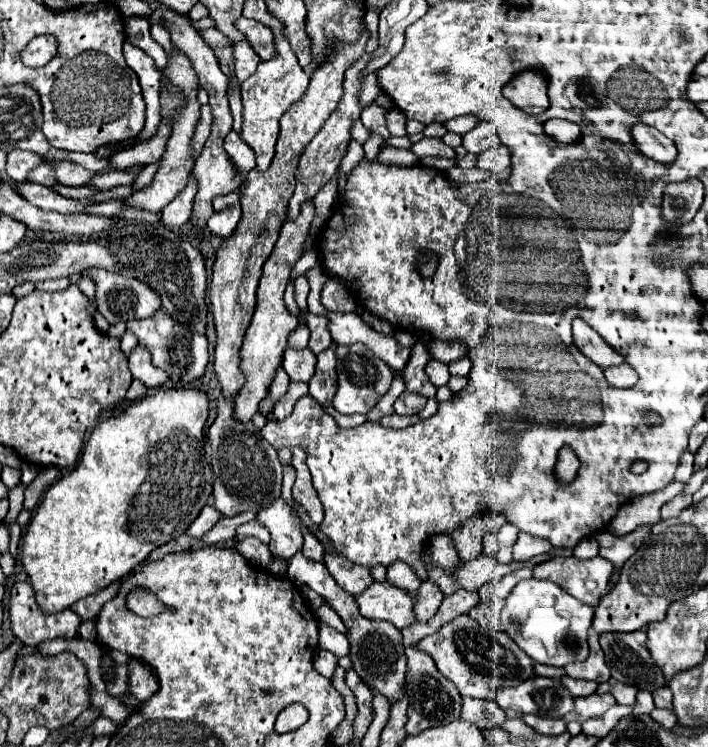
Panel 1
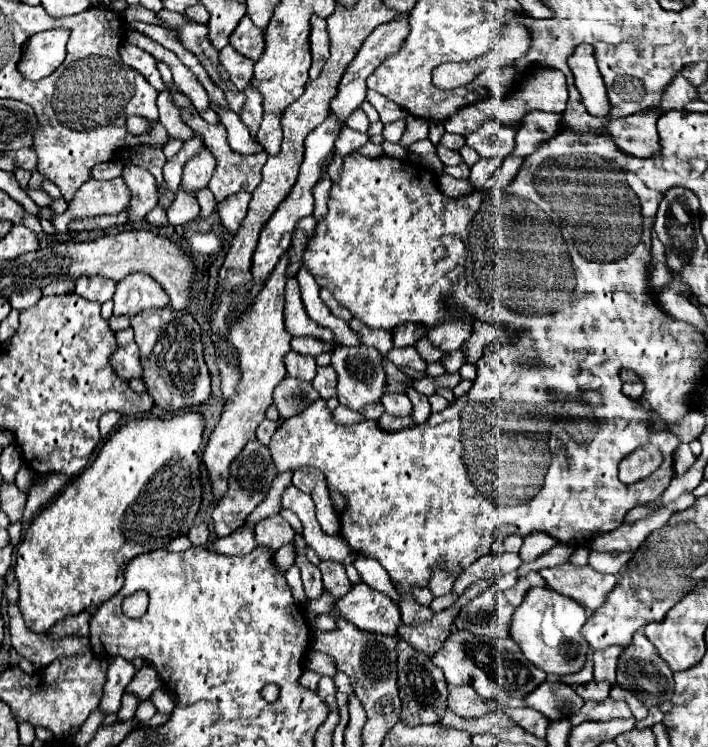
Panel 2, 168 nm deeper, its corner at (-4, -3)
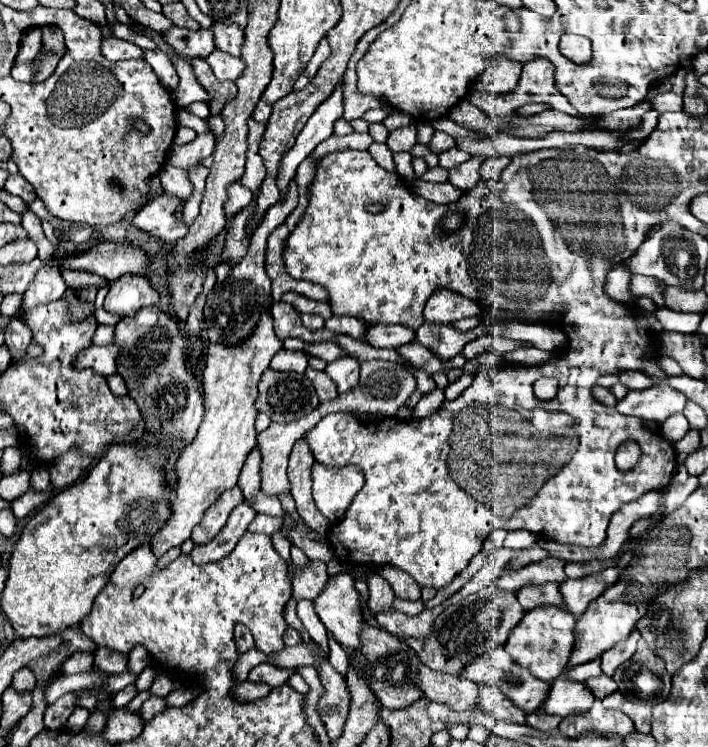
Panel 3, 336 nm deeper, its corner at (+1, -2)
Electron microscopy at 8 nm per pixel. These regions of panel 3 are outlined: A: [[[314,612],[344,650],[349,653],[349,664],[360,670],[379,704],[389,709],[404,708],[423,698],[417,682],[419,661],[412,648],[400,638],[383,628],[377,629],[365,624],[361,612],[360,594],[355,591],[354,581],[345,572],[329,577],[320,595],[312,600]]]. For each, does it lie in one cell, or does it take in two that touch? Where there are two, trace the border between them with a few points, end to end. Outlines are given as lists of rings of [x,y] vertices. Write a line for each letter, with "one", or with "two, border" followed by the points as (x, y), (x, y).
A: two, border (365, 624), (358, 634), (360, 644), (350, 652)

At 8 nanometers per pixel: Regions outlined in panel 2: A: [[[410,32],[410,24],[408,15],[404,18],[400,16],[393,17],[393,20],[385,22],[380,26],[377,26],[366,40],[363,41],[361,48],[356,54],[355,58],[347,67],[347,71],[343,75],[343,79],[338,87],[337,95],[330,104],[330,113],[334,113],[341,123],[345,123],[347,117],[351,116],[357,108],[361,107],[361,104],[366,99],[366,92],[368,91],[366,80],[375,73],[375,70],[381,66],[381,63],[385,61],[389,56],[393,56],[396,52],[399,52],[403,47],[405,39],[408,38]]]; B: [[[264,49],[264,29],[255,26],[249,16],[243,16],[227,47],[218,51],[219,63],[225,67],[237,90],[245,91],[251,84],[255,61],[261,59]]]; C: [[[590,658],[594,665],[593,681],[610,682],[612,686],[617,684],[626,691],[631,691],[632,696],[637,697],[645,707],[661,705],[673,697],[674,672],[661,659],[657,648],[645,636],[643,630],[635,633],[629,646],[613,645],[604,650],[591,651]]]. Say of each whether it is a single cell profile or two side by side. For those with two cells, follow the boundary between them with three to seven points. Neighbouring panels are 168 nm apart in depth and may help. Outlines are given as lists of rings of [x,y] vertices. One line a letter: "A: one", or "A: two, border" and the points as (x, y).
A: one
B: two, border (228, 44), (240, 54), (254, 61)
C: two, border (624, 647), (617, 658), (615, 666), (616, 683)

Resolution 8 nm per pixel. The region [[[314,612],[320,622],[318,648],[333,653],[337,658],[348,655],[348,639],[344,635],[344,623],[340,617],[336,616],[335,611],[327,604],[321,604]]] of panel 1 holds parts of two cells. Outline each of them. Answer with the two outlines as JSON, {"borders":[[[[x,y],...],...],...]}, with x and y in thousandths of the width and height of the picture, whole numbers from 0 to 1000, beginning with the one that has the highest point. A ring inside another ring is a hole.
{"borders":[[[[453,809],[453,813],[445,815],[444,819],[452,834],[465,837],[482,847],[487,846],[484,831],[480,830],[479,825],[475,825],[473,818],[465,810]]],[[[452,834],[449,845],[449,867],[458,869],[475,877],[476,881],[492,877],[493,862],[486,847]]]]}

